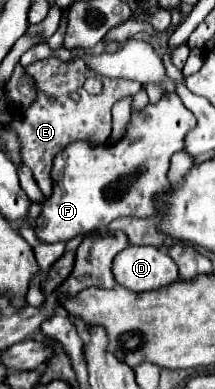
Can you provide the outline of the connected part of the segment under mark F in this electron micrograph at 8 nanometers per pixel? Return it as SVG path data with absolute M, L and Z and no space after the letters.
M163 94L159 102L133 112L125 134L113 144L91 144L77 140L59 152L53 160L53 194L43 196L31 170L19 168L21 188L31 202L41 204L35 234L41 242L67 242L79 234L107 232L109 222L125 216L151 218L159 214L155 196L171 192L167 182L169 158L185 150L185 136L195 128L195 116L183 106L177 94Z

